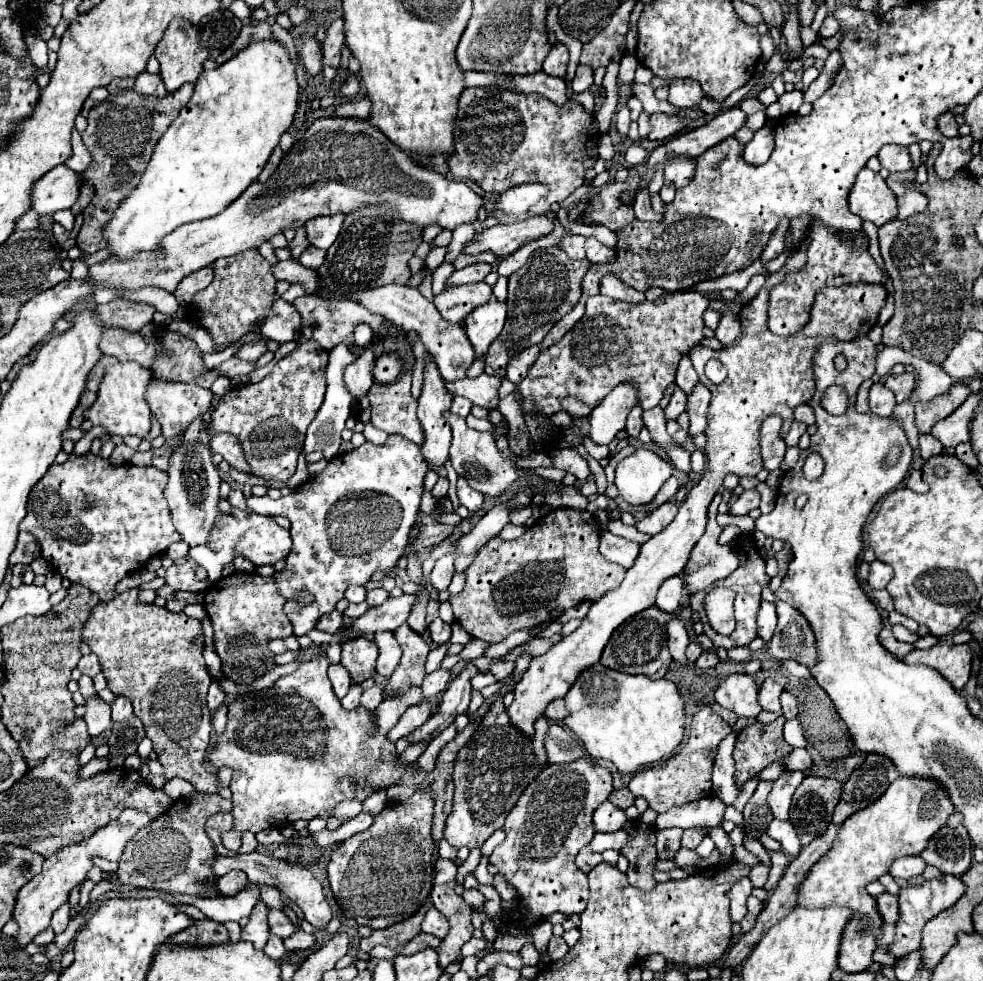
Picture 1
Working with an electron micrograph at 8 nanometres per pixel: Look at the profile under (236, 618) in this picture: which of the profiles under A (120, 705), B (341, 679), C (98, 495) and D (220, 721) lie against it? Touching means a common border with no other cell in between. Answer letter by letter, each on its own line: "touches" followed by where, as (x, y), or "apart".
A: apart
B: apart
C: apart
D: apart

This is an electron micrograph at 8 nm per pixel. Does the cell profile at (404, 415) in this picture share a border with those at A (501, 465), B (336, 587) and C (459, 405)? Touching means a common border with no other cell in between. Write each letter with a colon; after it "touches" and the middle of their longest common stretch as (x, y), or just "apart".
A: apart
B: touches (405, 437)
C: apart

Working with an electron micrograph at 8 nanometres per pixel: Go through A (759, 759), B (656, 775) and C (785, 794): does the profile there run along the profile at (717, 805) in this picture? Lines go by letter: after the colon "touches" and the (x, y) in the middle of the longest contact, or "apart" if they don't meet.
A: apart
B: touches (685, 804)
C: apart

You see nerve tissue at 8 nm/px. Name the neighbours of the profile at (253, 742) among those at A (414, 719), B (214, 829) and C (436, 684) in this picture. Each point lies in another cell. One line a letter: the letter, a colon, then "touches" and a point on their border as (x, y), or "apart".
A: touches (398, 720)
B: touches (224, 831)
C: touches (421, 692)

